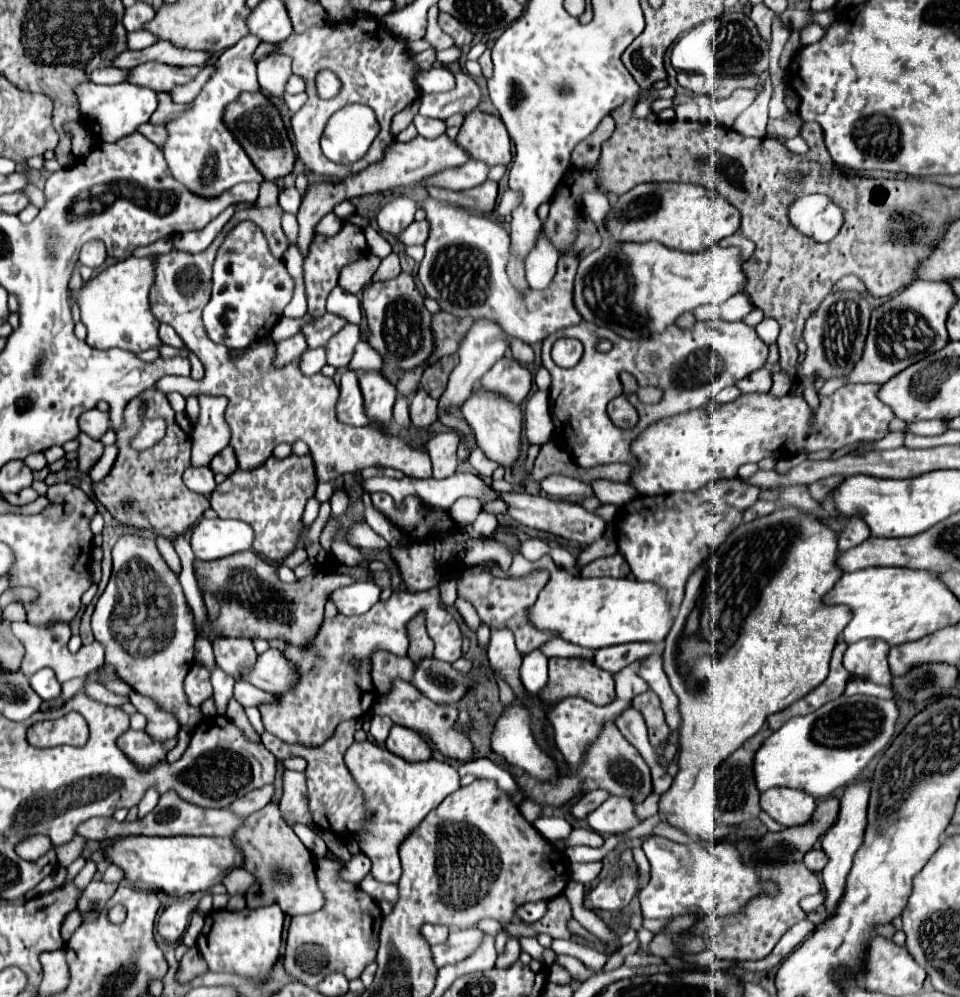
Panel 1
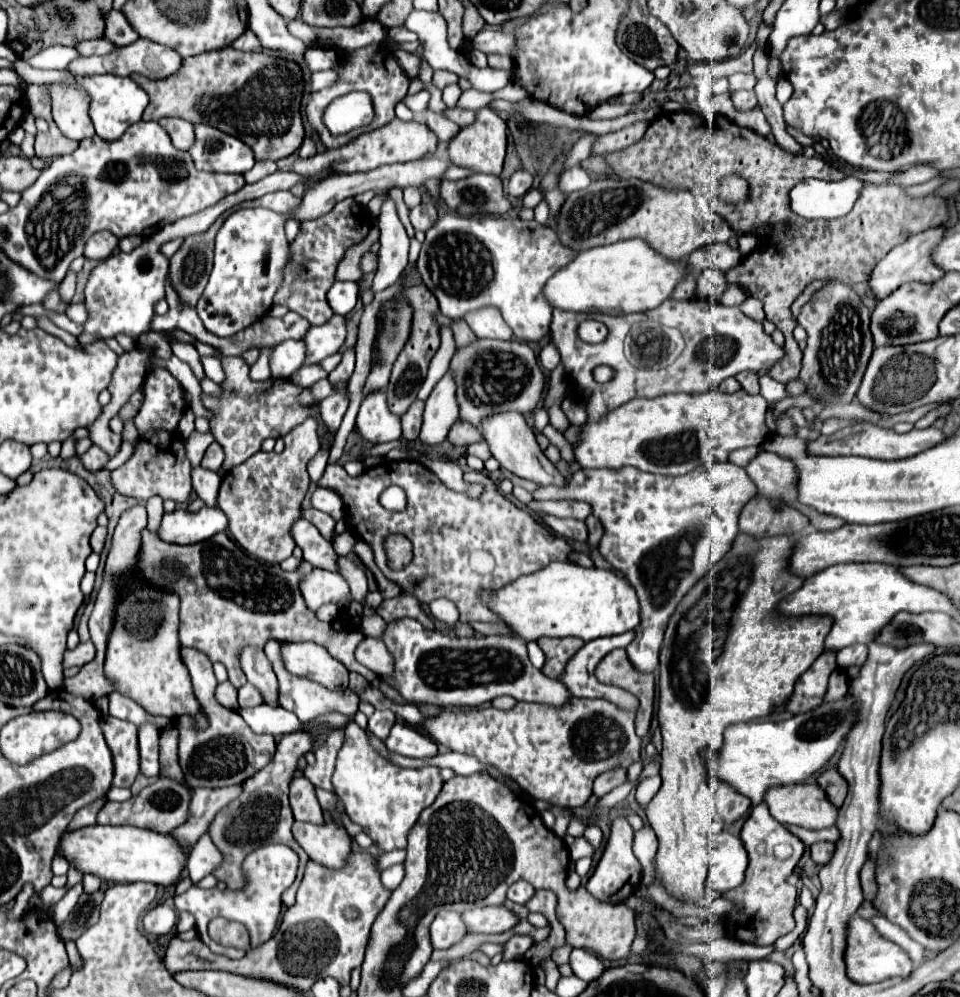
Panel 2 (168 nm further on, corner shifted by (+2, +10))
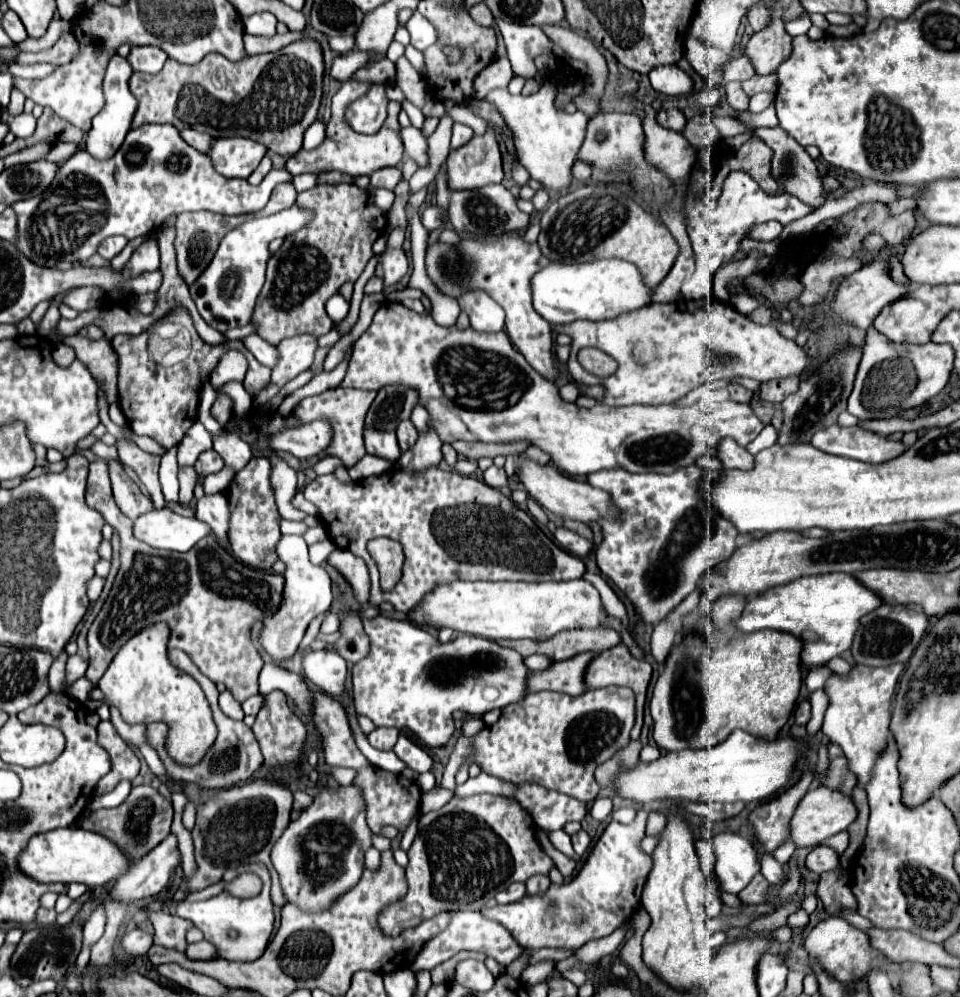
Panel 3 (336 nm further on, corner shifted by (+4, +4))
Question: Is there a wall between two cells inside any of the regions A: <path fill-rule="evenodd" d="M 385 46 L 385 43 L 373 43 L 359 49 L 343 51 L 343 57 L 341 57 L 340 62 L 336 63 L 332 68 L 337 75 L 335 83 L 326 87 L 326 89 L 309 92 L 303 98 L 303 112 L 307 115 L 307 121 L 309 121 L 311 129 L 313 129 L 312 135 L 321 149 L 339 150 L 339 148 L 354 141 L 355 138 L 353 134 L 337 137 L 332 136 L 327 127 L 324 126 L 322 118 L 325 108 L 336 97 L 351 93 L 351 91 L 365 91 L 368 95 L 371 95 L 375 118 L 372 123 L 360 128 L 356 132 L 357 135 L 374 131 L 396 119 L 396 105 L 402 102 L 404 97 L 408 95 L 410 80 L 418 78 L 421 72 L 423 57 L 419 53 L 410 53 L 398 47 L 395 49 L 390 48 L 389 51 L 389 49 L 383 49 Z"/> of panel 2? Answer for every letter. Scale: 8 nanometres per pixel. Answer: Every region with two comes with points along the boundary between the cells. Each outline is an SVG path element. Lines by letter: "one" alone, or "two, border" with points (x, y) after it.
A: two, border (394, 49), (393, 53), (398, 65), (410, 79)

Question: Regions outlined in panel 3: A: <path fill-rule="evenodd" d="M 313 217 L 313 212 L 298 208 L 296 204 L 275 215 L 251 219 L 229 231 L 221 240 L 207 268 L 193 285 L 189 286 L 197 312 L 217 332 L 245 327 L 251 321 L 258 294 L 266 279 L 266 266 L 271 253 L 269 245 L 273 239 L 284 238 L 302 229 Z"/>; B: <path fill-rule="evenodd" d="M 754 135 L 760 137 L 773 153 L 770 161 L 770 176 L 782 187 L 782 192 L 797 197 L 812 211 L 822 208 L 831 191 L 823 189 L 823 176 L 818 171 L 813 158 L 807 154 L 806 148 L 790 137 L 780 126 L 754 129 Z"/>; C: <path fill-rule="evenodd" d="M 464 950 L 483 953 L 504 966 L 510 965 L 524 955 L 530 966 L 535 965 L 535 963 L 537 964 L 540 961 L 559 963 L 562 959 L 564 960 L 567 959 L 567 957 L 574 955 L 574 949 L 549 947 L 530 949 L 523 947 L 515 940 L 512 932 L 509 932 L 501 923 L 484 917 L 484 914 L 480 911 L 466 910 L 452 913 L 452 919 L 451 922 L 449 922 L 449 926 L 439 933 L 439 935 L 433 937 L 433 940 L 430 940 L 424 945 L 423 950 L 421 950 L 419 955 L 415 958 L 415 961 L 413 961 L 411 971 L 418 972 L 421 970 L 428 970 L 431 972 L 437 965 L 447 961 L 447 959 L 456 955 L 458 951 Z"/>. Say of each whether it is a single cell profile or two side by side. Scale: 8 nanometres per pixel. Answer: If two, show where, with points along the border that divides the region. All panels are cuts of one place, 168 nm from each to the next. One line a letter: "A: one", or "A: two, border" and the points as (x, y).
A: one
B: one
C: one

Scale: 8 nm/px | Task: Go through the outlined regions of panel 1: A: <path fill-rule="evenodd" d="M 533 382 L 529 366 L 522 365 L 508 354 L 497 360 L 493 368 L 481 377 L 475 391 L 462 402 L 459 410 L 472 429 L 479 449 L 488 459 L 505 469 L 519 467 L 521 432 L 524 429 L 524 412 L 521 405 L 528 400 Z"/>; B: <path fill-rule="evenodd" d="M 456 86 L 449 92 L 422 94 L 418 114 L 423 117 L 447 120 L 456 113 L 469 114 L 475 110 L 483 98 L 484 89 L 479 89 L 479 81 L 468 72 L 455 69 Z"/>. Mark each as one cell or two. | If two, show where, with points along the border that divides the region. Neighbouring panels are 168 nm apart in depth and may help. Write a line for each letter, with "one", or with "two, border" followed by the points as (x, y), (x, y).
A: two, border (475, 391), (487, 389), (493, 393), (505, 396), (520, 406)
B: one

